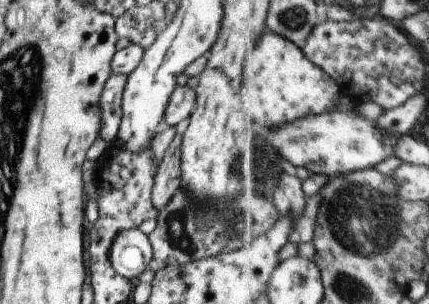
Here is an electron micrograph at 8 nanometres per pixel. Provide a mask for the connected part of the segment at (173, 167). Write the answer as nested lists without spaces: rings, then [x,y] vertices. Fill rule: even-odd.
[[[176,132],[156,168],[150,193],[154,210],[162,210],[174,192],[182,186],[180,180],[181,138],[181,134]]]

